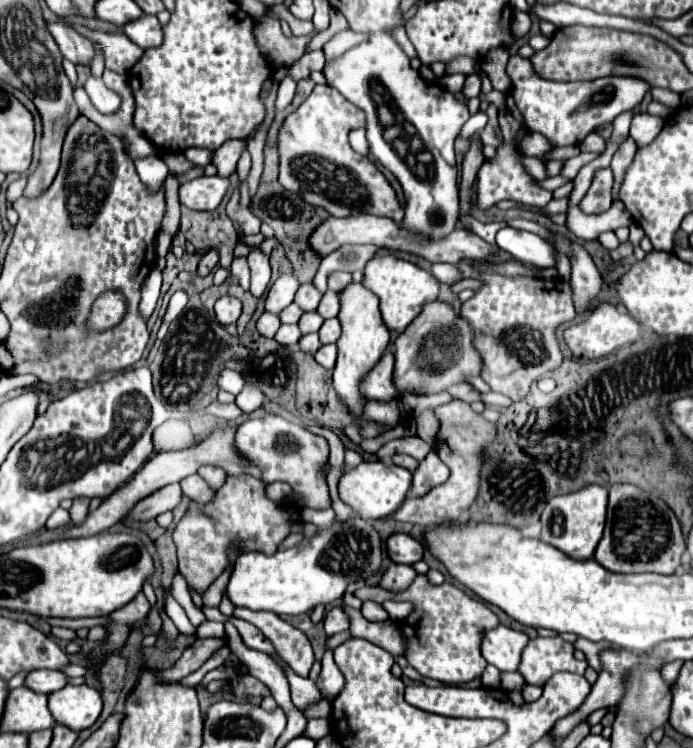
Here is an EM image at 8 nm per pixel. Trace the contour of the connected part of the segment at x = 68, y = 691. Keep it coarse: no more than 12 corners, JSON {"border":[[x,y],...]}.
{"border":[[65,685],[49,697],[59,725],[89,729],[101,715],[101,693]]}

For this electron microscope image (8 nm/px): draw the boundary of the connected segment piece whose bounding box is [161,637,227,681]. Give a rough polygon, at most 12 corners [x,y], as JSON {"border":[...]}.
{"border":[[195,639],[175,667],[161,671],[171,681],[197,671],[227,639]]}

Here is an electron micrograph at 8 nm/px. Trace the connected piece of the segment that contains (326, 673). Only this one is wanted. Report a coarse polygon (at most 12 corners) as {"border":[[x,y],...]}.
{"border":[[333,651],[321,661],[319,691],[325,699],[337,697],[345,685]]}

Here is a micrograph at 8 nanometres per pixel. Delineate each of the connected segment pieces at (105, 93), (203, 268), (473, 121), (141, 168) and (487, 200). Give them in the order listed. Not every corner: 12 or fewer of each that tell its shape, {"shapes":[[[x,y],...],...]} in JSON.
{"shapes":[[[89,75],[85,90],[93,105],[109,115],[121,97],[101,78]],[[207,251],[197,265],[197,275],[207,277],[217,261],[217,251]],[[487,113],[473,115],[461,135],[469,139],[471,133],[483,131],[489,123]],[[157,155],[135,159],[135,169],[149,189],[157,189],[169,169]],[[501,145],[477,175],[477,205],[511,199],[537,207],[549,191],[525,171],[515,145]]]}

